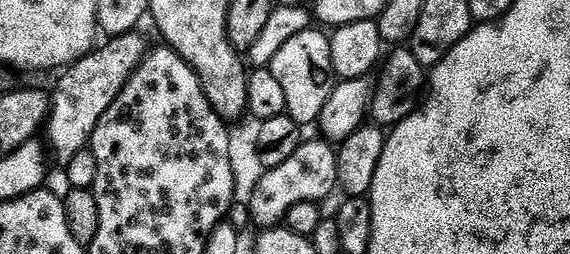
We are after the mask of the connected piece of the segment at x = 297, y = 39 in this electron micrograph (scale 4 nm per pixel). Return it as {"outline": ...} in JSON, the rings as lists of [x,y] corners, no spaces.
{"outline":[[[294,31],[282,42],[281,49],[274,54],[273,61],[268,61],[267,67],[275,74],[275,78],[279,78],[279,86],[283,86],[283,95],[287,97],[287,115],[296,124],[316,125],[335,87],[329,36],[321,32]]]}

